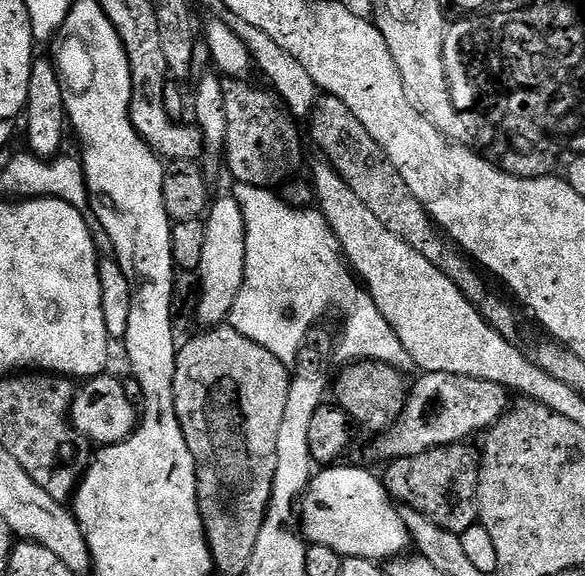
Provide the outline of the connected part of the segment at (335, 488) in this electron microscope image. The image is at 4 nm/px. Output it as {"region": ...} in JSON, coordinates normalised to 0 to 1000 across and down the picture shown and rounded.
{"region":[[[568,806],[547,814],[525,842],[525,854],[515,866],[515,927],[526,943],[556,944],[569,951],[585,969],[631,969],[636,972],[667,972],[680,969],[699,948],[692,917],[677,873],[662,854],[646,828],[639,830],[627,816],[614,809]]]}

